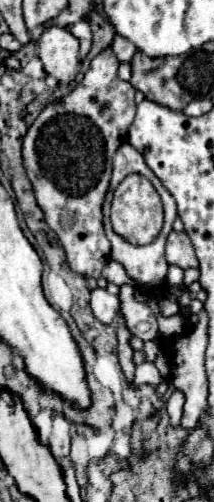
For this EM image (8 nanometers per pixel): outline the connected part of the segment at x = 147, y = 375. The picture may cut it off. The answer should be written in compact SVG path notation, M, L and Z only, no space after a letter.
M137 365L135 369L135 385L143 385L143 383L149 383L149 385L158 385L162 381L161 373L157 371L155 365Z

